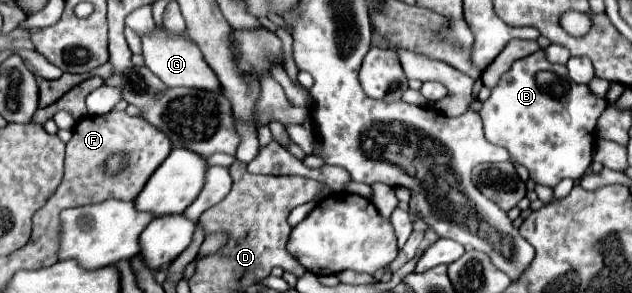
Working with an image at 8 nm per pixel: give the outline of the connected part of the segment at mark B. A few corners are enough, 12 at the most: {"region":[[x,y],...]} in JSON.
{"region":[[545,51],[517,59],[485,137],[555,187],[593,161],[607,101]]}

